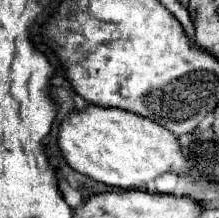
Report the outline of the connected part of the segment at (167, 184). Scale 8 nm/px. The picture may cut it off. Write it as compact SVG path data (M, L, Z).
M163 174L155 180L155 188L161 192L161 194L171 194L175 190L175 184L177 184L177 176L175 174Z

